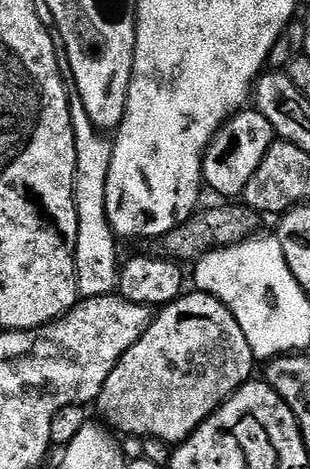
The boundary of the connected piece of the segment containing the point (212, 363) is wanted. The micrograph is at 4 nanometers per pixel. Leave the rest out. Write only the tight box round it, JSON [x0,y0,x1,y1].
[98,292,254,444]

